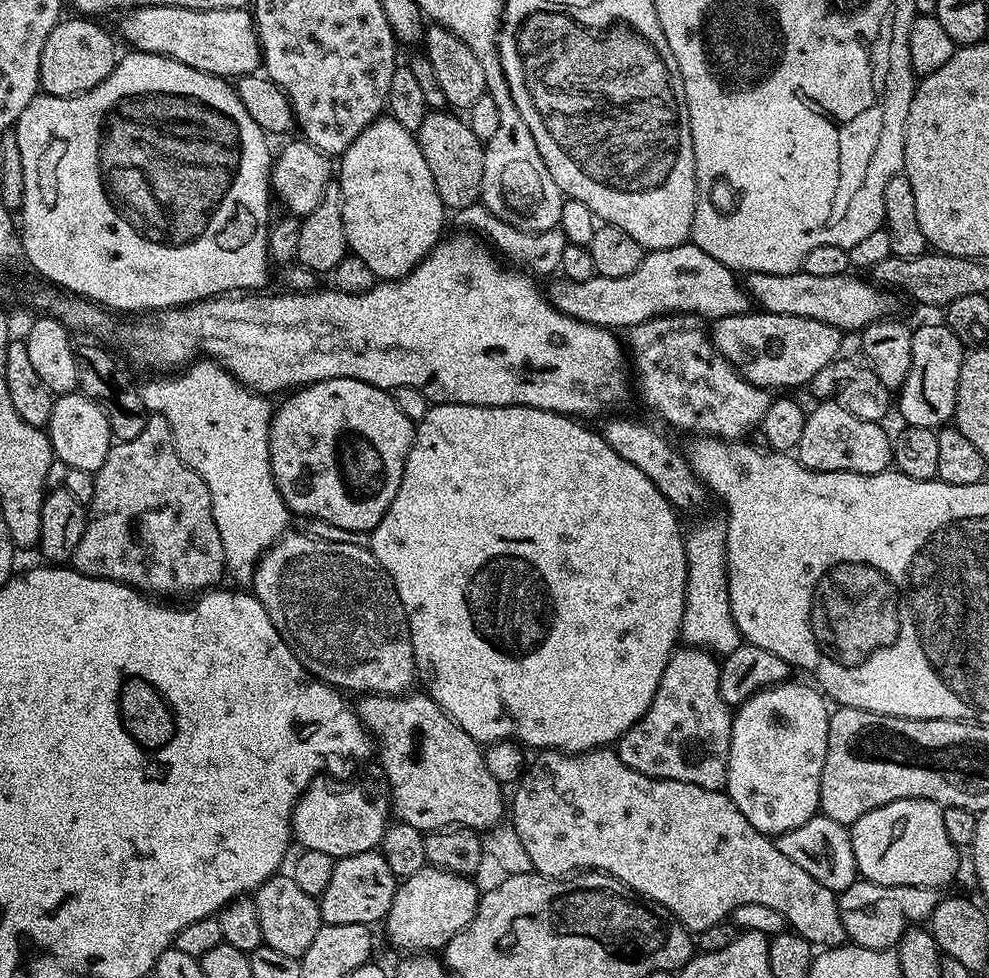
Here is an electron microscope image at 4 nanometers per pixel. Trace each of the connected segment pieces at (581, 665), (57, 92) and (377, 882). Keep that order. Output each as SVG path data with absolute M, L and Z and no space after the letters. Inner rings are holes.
M432 404L432 405L431 405L431 407L429 407L429 409L430 409L430 410L429 410L429 412L428 412L428 413L426 413L426 414L425 414L425 416L424 416L424 417L422 417L422 418L421 418L421 420L418 420L418 423L417 423L417 424L416 424L416 425L415 425L415 428L414 428L414 435L413 435L413 438L412 438L412 445L411 445L411 446L410 446L410 450L409 450L409 451L408 451L408 454L407 454L407 456L405 456L405 458L404 458L404 473L403 473L403 474L402 474L402 482L401 482L401 483L400 483L400 485L399 485L399 486L398 486L398 490L397 490L397 491L396 491L396 493L395 493L395 494L394 494L394 498L393 498L393 499L392 499L392 501L391 501L391 502L390 502L390 506L389 506L389 507L388 507L388 509L387 509L387 510L386 510L386 514L385 514L385 515L384 515L384 516L383 516L383 517L382 517L382 519L381 519L381 520L380 520L380 521L379 521L379 522L378 522L378 526L377 526L377 527L376 527L376 528L373 528L373 529L372 529L372 531L371 531L371 533L370 533L370 550L371 550L371 551L372 551L372 553L373 553L373 554L374 554L374 558L375 558L375 559L376 559L376 561L378 561L378 563L379 563L379 564L381 564L381 565L382 565L382 567L384 567L384 568L385 568L385 570L387 570L387 572L388 572L388 577L390 577L390 579L392 579L392 581L393 581L393 582L394 582L394 586L395 586L395 587L396 587L396 589L397 589L397 590L398 590L398 598L402 598L402 606L403 606L403 607L404 607L404 609L405 609L405 610L406 610L406 618L407 618L407 619L408 619L408 625L409 625L409 626L410 626L410 638L411 638L411 639L412 639L412 649L413 649L413 650L414 650L414 662L415 662L415 663L416 663L416 674L417 674L417 677L418 677L418 680L419 680L419 683L420 683L420 684L421 684L421 685L422 685L422 684L423 684L423 683L424 683L424 688L423 688L423 691L424 691L424 692L425 692L425 693L426 693L426 694L427 694L427 696L428 696L428 697L429 697L429 698L431 698L431 699L432 699L432 701L434 701L434 702L435 702L435 704L436 704L436 705L438 705L438 707L439 707L439 708L441 708L441 710L442 710L442 711L444 711L444 712L445 712L445 713L446 713L446 714L447 714L447 716L449 716L449 718L451 718L451 719L452 719L452 721L453 721L453 722L454 722L454 723L455 723L455 724L457 724L457 725L458 725L458 726L462 726L462 730L466 730L466 734L470 734L470 738L474 738L474 739L475 739L475 740L476 740L476 742L477 742L477 744L479 744L479 745L481 745L481 746L491 746L491 745L493 745L493 744L499 744L499 743L501 743L501 742L512 742L512 741L515 741L515 743L517 743L517 744L519 744L519 745L521 745L521 746L523 746L523 747L524 747L524 748L525 748L525 749L528 749L528 750L555 750L555 751L557 751L557 752L588 752L588 751L590 751L590 749L591 749L591 748L602 748L602 747L605 747L605 746L612 746L612 745L615 745L615 744L616 744L616 743L617 743L617 741L619 741L619 739L620 739L620 736L621 736L621 735L622 735L622 734L626 734L626 730L630 730L630 726L634 726L634 722L638 722L638 721L639 721L639 720L640 720L640 719L641 719L641 718L642 718L642 717L644 717L644 715L645 715L645 714L646 714L646 710L647 710L647 709L648 709L648 707L649 707L649 706L650 706L650 702L651 702L651 701L652 701L652 699L653 699L653 698L654 698L654 694L655 694L655 693L656 693L656 691L657 691L657 690L658 690L658 682L662 682L662 670L666 670L666 662L667 662L667 661L668 661L668 659L669 659L669 658L671 658L671 657L672 657L672 653L673 653L673 652L675 652L675 651L676 651L676 649L677 649L677 647L678 647L678 641L679 641L679 640L680 640L680 627L681 627L681 626L682 626L682 614L683 614L683 613L684 613L684 603L685 603L685 602L686 602L686 574L687 574L687 573L688 573L688 567L687 567L687 566L686 566L686 550L685 550L685 549L684 549L684 538L685 538L685 533L684 533L684 532L683 532L683 531L682 531L682 528L681 528L681 532L680 532L680 524L679 524L679 522L678 522L678 521L676 521L676 516L677 516L677 517L678 517L678 512L677 512L677 509L675 509L675 508L673 508L673 507L672 507L672 503L671 503L671 502L670 502L670 501L668 501L668 499L666 499L666 497L665 497L665 496L663 496L663 494L662 494L662 493L661 493L661 492L660 492L660 491L659 491L659 490L658 490L658 486L654 486L654 482L650 482L650 478L646 478L646 474L642 474L642 470L638 470L638 466L630 466L630 462L626 462L626 461L625 461L625 460L623 460L623 459L622 459L622 457L621 457L621 456L619 456L619 454L618 454L618 453L617 453L617 452L616 452L616 451L615 451L615 450L613 450L613 448L612 448L612 447L610 447L610 445L609 445L609 444L607 444L607 442L605 442L605 441L604 441L604 438L603 438L603 435L601 435L601 433L600 433L600 432L599 432L599 431L596 431L596 432L591 432L591 430L590 430L590 429L588 429L588 428L587 428L587 426L586 426L586 425L584 425L584 424L587 424L587 423L584 423L584 422L581 422L581 421L580 421L580 420L579 420L579 419L576 419L576 418L573 418L573 417L571 417L571 416L561 416L561 415L560 415L560 413L558 413L558 412L547 412L547 411L546 411L546 410L538 410L538 409L537 409L537 408L527 408L527 407L526 407L526 406L522 406L522 405L521 405L521 404L511 404L511 405L510 405L510 406L474 406L474 405L473 405L473 404Z
M92 18L61 19L50 30L46 46L42 46L40 86L49 96L80 96L94 90L114 70L118 59L116 44L106 29Z
M373 850L353 856L341 856L334 866L330 886L326 886L326 890L318 897L320 919L323 923L334 926L376 926L379 920L381 923L387 917L397 887L398 878L390 870L383 852Z

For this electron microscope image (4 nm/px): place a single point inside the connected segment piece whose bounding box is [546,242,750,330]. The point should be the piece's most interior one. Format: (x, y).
(683, 279)

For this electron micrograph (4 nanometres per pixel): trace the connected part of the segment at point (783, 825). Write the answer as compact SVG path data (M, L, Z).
M792 683L764 688L739 705L730 734L728 797L742 810L742 818L750 826L773 838L817 815L822 766L828 749L829 701L811 683Z

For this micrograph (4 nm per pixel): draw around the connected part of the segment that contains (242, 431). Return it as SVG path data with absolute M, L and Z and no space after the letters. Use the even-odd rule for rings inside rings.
M207 358L197 359L175 374L164 374L161 380L148 380L139 385L138 391L149 413L166 418L174 434L174 442L182 462L206 482L210 490L210 506L214 514L214 526L218 526L218 538L222 538L224 562L237 585L251 585L252 575L260 557L289 531L290 513L282 494L275 488L274 474L270 470L270 426L274 404L267 395L253 392L238 383L224 365Z

